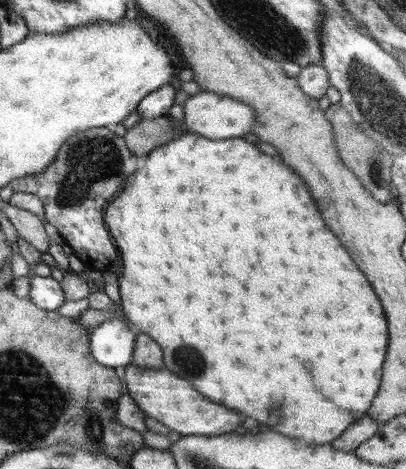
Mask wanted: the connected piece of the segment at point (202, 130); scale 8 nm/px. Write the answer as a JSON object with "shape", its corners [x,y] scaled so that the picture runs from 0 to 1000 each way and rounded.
{"shape":[[[495,194],[468,205],[451,222],[453,228],[453,281],[483,284],[517,299],[557,299],[591,292],[618,292],[621,273],[631,264],[631,237],[601,217],[562,205],[542,205],[525,196]]]}

